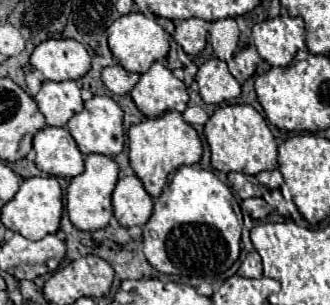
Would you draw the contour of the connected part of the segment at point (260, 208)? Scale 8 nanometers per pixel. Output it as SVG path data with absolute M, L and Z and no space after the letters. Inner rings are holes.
M246 198L246 200L242 200L241 209L243 212L250 214L254 220L262 220L272 212L270 206L262 198Z

